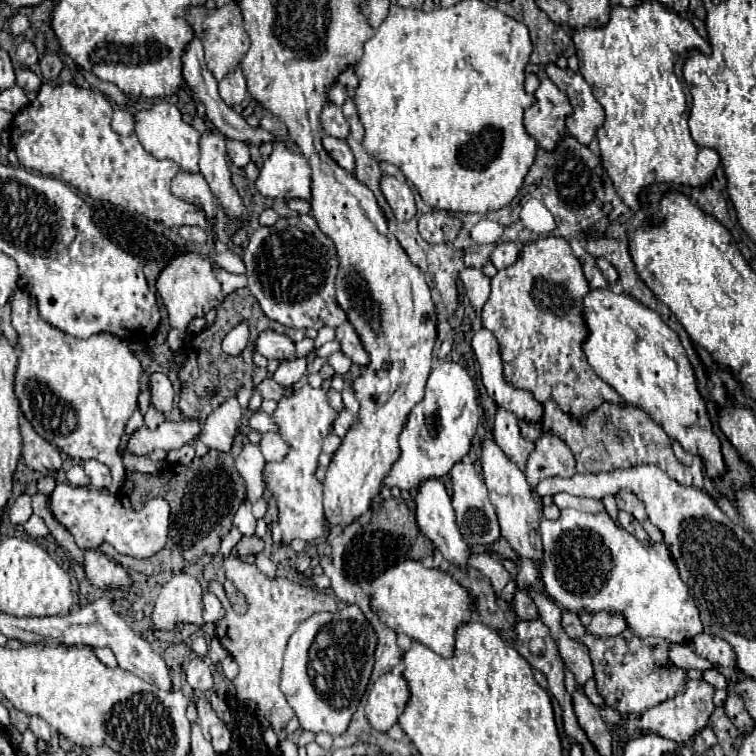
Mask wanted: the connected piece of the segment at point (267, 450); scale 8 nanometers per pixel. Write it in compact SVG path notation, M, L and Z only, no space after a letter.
M277 432L263 434L259 448L261 448L267 462L281 462L285 458L285 454L289 452L289 446L285 446L285 440Z

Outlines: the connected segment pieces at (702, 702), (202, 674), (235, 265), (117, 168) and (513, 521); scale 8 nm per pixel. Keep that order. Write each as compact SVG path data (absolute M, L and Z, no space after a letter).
M689 680L683 694L679 694L671 700L665 700L665 702L657 704L655 708L649 708L647 712L643 712L643 716L625 716L625 722L617 728L617 732L623 738L635 736L639 732L653 732L653 734L659 734L659 736L675 740L675 742L687 742L701 728L707 726L707 720L715 708L713 694L715 694L715 688L711 684L707 684L705 680Z
M193 656L185 674L187 674L187 684L195 690L195 694L205 694L213 688L213 674L203 658Z
M215 242L215 254L217 254L217 256L215 256L215 264L217 264L219 268L223 268L223 270L227 270L227 272L231 272L231 274L245 274L245 264L243 264L243 260L241 260L239 256L235 256L233 252L229 252L225 244Z
M43 82L35 100L25 110L15 114L11 124L11 144L23 168L59 178L75 186L83 194L89 194L95 200L107 200L115 206L123 206L131 212L159 220L165 226L189 224L189 226L199 226L203 230L213 230L215 224L209 222L209 218L205 218L205 210L201 210L201 206L193 206L191 202L185 202L171 194L169 184L171 184L171 178L179 172L179 166L173 160L153 158L149 152L145 152L145 148L139 144L135 134L123 138L117 132L113 132L109 126L111 116L113 116L113 108L109 100L97 90L79 88L69 82L63 82L59 86Z
M485 440L481 462L483 462L483 478L489 488L489 498L499 516L501 536L509 542L509 546L515 550L519 558L529 558L537 566L541 566L543 550L541 550L541 536L537 534L537 526L541 518L533 502L533 492L525 480L525 474L501 452L501 448L493 440Z

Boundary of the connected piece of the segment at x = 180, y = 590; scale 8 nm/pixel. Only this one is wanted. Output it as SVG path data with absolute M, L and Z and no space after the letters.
M189 574L173 576L155 602L151 622L155 630L169 632L179 622L203 622L203 588Z

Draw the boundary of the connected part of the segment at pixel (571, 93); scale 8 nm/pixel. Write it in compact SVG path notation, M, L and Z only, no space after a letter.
M549 62L549 66L545 66L545 72L559 86L559 90L567 94L567 98L573 106L573 116L567 118L567 132L571 136L575 136L577 142L589 146L605 120L603 108L595 100L591 86L583 80L583 76L579 72L573 72L569 68L561 70L553 62Z

